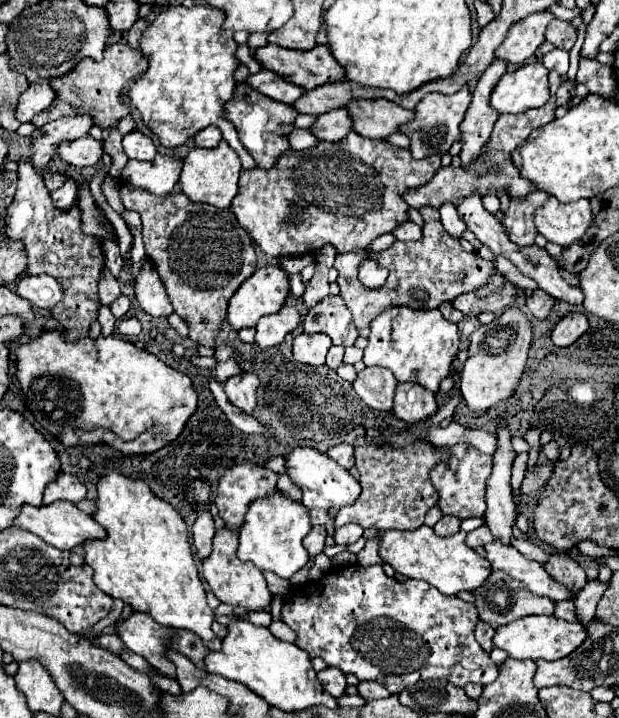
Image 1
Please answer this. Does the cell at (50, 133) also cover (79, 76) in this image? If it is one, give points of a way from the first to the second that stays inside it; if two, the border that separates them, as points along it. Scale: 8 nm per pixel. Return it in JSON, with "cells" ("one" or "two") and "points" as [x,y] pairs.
{"cells":"two","points":[[37,128],[43,127],[46,123],[50,123],[50,121],[56,121],[56,119],[72,115],[90,116],[93,125]]}

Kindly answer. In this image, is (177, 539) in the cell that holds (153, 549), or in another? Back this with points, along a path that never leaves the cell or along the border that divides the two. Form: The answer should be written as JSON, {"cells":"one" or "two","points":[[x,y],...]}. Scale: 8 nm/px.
{"cells":"one","points":[[164,538]]}

